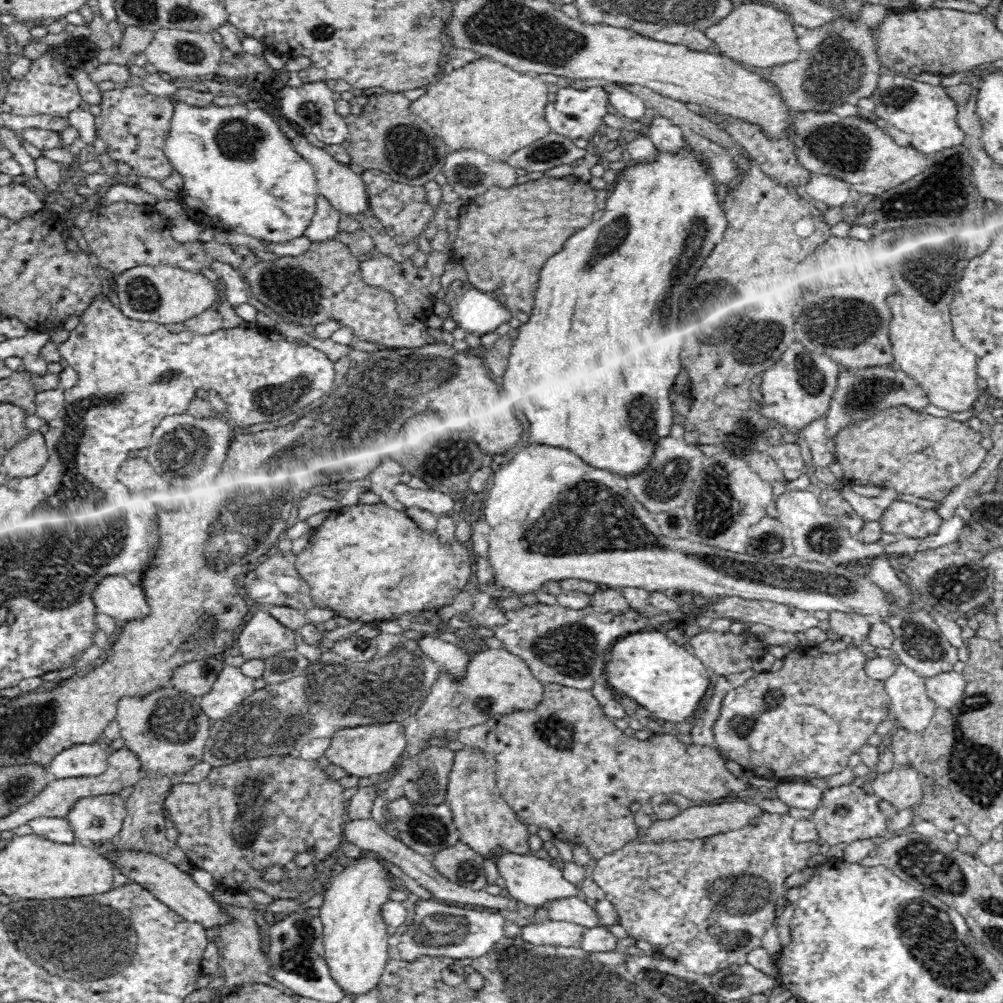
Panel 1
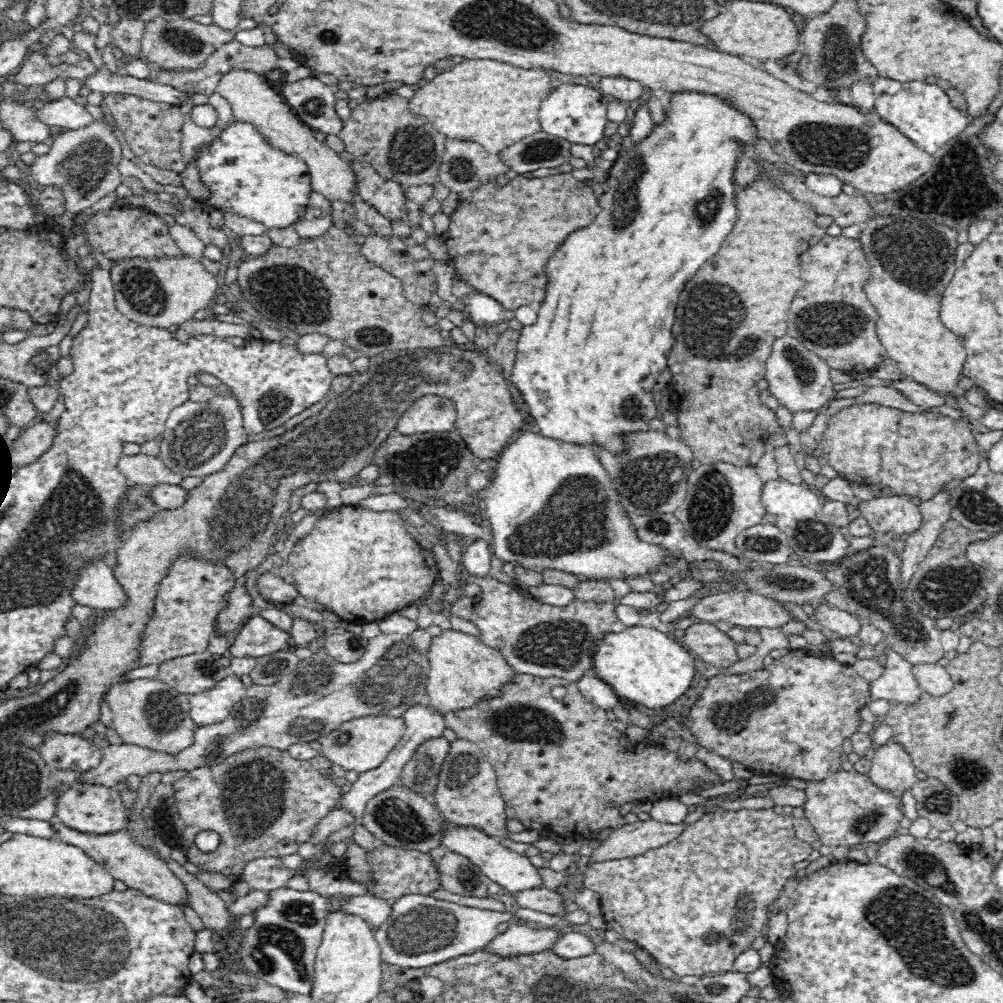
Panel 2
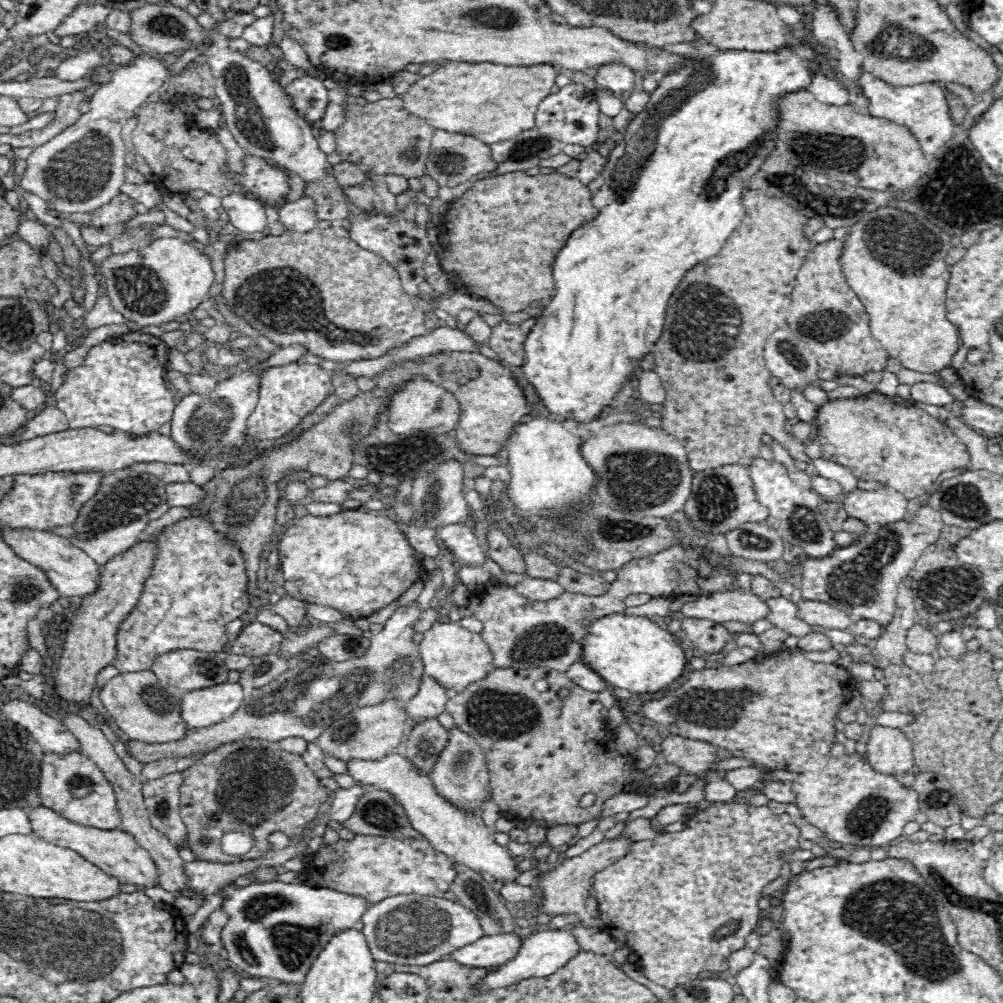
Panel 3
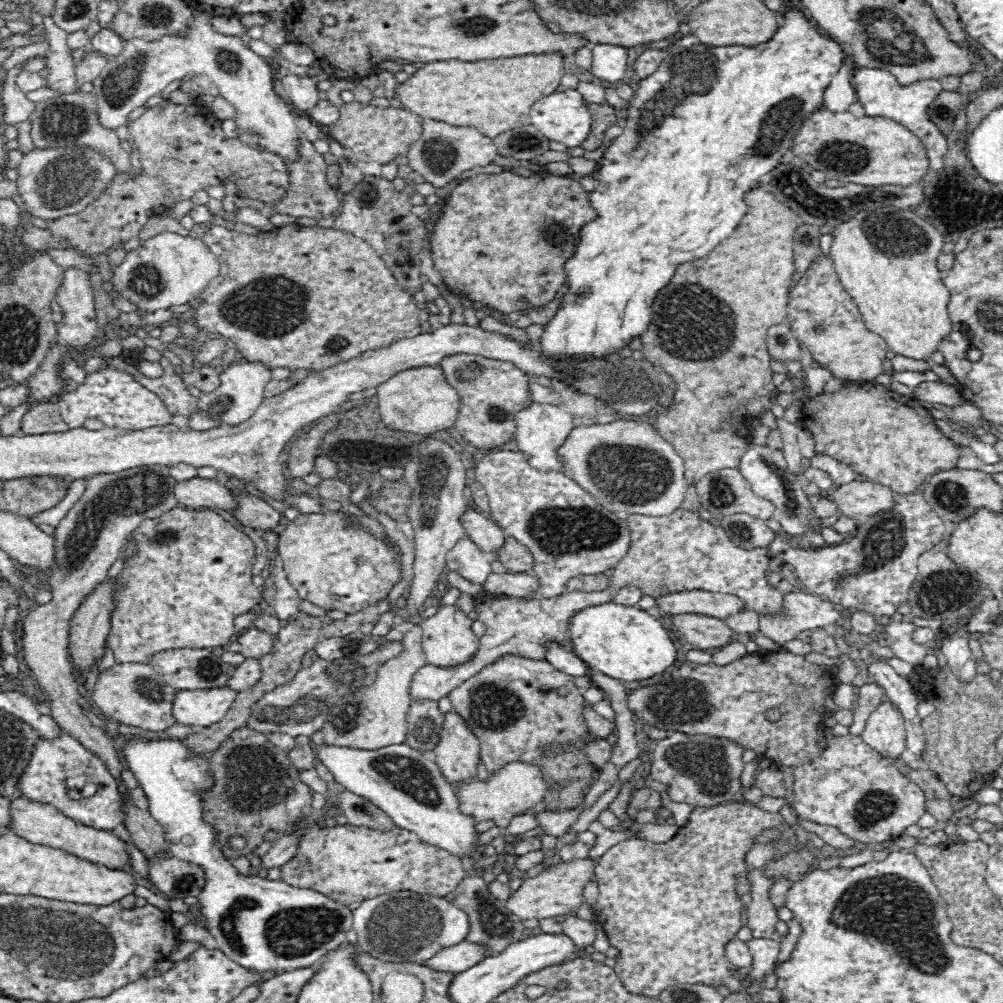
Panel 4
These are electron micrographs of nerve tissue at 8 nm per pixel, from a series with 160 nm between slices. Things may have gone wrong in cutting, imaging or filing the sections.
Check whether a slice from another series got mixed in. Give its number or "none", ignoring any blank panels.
none

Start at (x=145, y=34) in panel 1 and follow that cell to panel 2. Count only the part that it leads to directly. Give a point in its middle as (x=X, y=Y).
(x=129, y=33)

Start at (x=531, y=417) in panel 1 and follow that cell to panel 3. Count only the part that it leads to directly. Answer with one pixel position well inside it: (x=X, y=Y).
(x=672, y=191)

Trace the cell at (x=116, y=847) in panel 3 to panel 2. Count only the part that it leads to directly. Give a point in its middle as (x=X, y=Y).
(x=119, y=853)

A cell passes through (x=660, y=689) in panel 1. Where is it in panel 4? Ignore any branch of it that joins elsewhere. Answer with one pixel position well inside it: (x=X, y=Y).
(x=626, y=642)

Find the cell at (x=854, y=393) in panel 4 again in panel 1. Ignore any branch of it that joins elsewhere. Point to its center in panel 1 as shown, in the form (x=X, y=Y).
(x=921, y=456)

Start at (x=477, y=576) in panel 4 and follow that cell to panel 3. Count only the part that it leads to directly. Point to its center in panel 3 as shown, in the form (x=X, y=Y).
(x=463, y=544)

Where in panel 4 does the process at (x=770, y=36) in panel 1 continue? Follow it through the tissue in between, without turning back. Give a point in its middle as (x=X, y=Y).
(x=731, y=18)

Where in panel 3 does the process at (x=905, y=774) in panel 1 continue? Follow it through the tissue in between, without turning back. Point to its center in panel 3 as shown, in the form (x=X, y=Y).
(x=890, y=752)

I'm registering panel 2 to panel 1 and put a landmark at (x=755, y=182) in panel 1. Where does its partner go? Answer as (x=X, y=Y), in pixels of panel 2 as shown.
(x=759, y=181)

